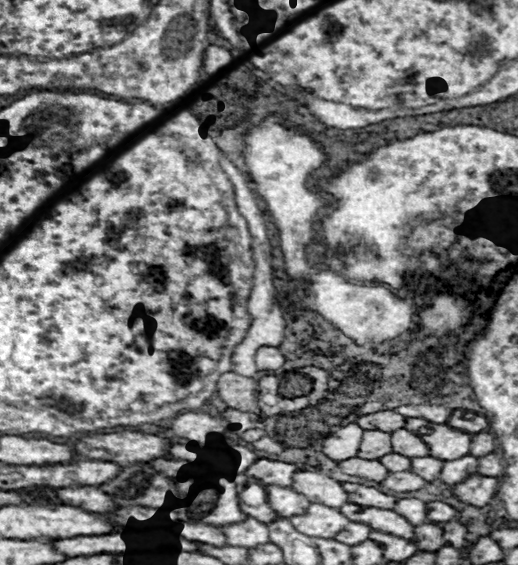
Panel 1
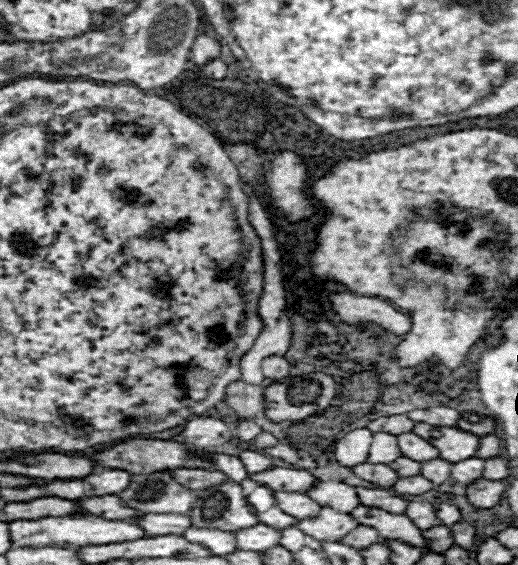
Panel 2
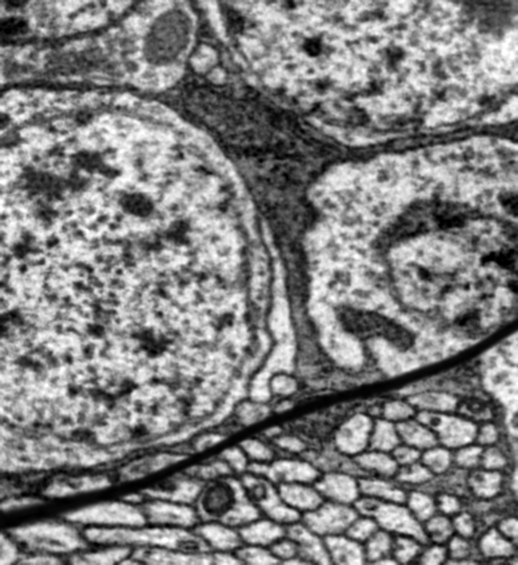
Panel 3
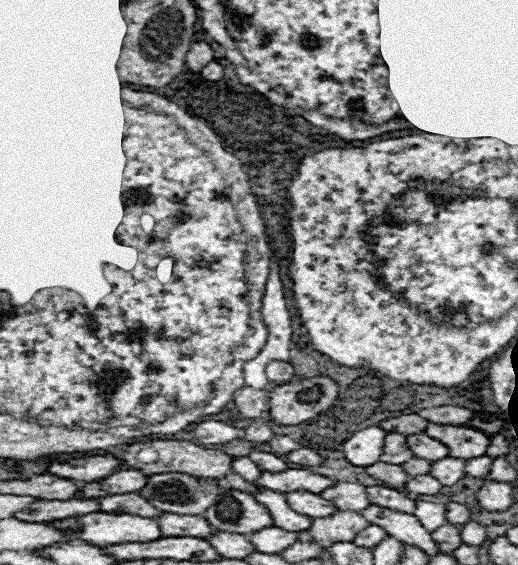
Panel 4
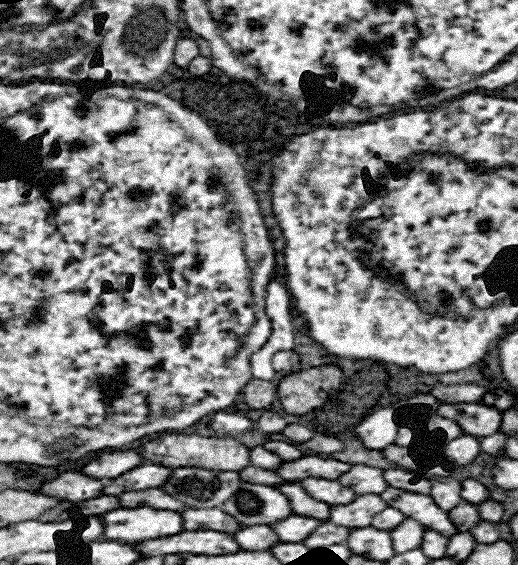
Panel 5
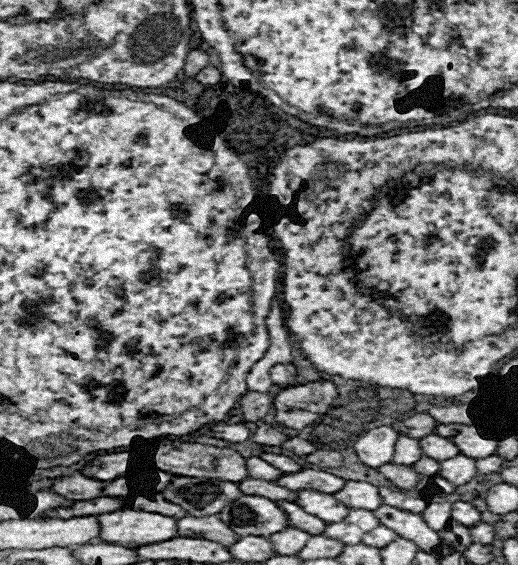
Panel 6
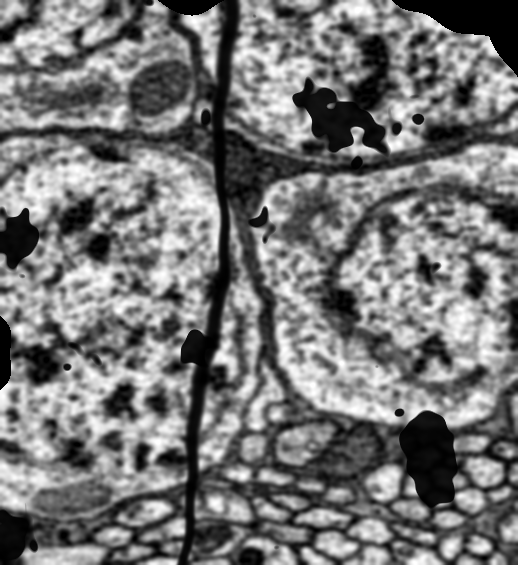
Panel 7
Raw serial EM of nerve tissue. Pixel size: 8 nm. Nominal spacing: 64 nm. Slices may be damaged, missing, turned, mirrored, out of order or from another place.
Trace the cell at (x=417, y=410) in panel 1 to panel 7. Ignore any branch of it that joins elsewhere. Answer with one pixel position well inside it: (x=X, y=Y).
(x=476, y=443)

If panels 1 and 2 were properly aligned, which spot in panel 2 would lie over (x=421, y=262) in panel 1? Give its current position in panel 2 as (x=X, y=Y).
(x=426, y=269)

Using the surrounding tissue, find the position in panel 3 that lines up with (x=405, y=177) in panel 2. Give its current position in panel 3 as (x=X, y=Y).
(x=409, y=187)

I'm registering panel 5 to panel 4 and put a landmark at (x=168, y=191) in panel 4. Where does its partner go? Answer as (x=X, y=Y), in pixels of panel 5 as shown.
(x=163, y=185)

